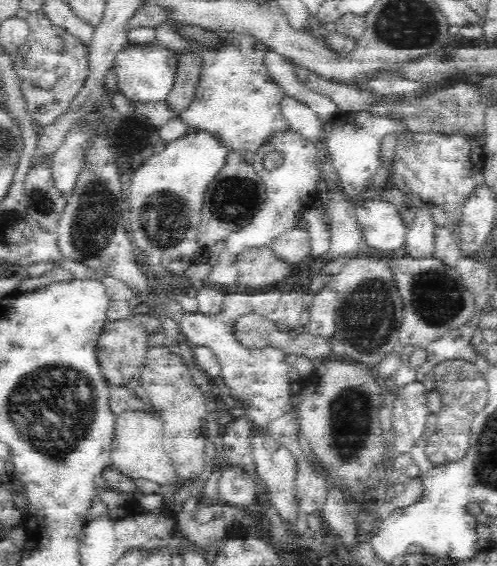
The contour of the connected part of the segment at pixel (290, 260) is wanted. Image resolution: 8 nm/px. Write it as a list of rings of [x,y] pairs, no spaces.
[[[297,227],[282,232],[267,246],[277,258],[288,264],[297,264],[310,256],[308,231]]]

